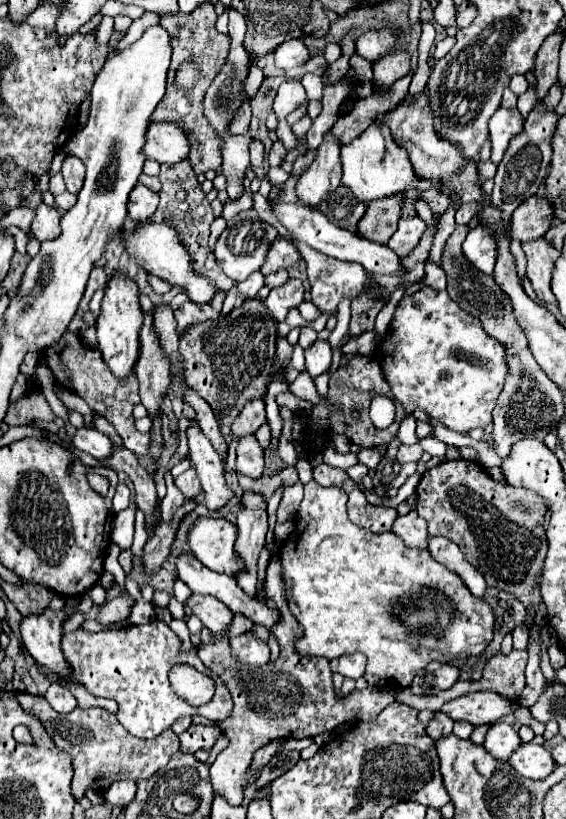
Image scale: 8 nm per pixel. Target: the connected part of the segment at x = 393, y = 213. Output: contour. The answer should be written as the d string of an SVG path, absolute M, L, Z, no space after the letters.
M396 196L394 200L370 202L366 214L358 222L356 234L366 240L372 240L372 242L386 244L386 240L390 240L390 236L396 230L398 220L400 220L400 216L398 216L400 200L402 200L402 196Z

